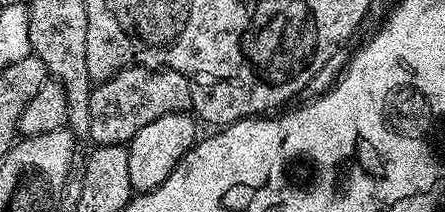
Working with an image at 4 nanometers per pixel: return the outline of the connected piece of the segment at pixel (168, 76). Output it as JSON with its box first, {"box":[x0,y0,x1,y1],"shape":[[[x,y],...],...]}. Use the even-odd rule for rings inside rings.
{"box":[87,65,192,147],"shape":[[[133,65],[97,82],[90,93],[90,129],[87,138],[93,144],[105,147],[115,143],[124,145],[150,121],[166,117],[175,111],[187,112],[192,106],[192,85],[177,71],[153,69]]]}

